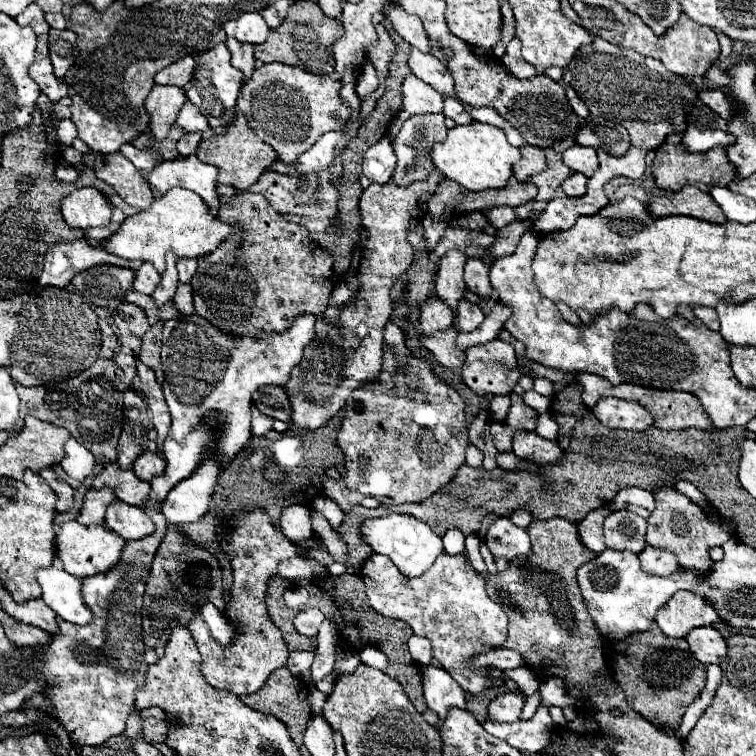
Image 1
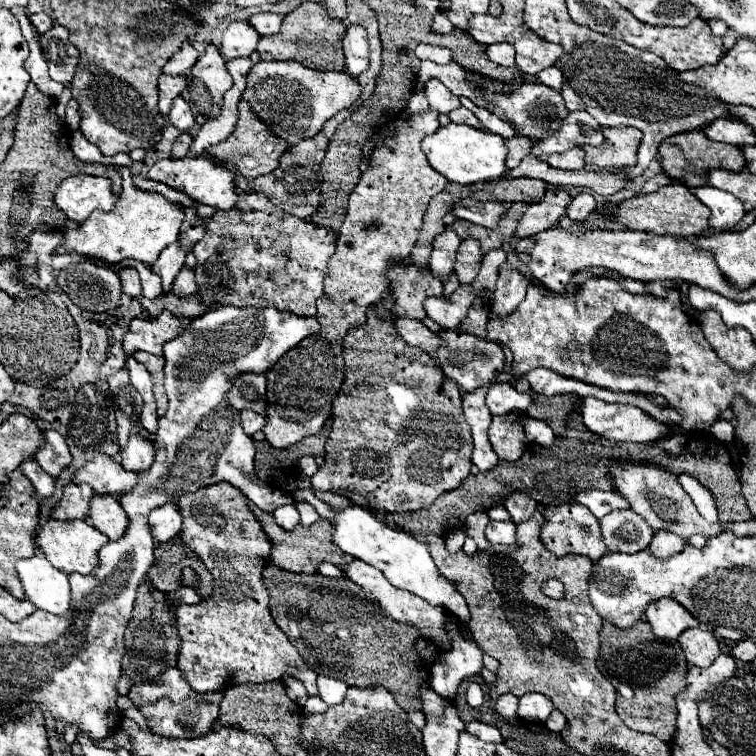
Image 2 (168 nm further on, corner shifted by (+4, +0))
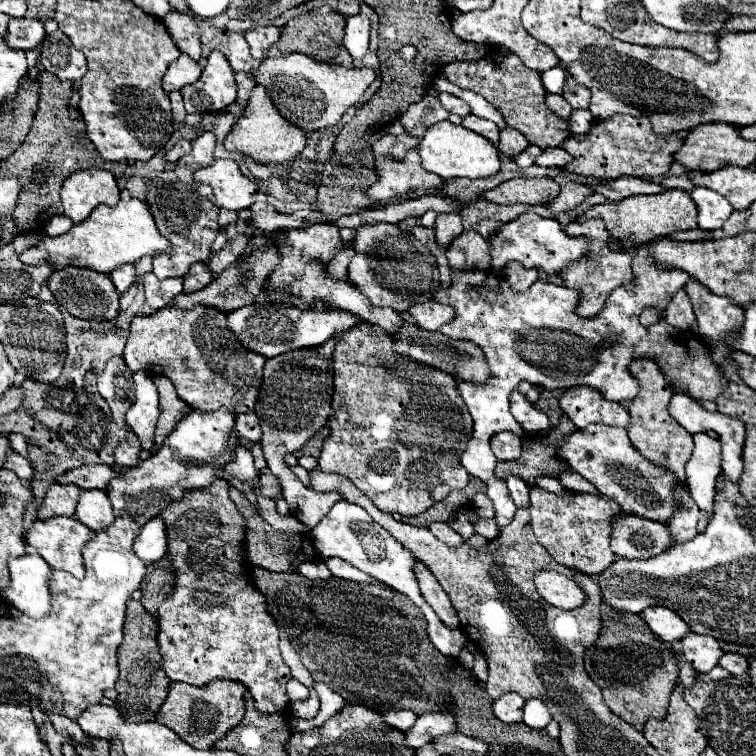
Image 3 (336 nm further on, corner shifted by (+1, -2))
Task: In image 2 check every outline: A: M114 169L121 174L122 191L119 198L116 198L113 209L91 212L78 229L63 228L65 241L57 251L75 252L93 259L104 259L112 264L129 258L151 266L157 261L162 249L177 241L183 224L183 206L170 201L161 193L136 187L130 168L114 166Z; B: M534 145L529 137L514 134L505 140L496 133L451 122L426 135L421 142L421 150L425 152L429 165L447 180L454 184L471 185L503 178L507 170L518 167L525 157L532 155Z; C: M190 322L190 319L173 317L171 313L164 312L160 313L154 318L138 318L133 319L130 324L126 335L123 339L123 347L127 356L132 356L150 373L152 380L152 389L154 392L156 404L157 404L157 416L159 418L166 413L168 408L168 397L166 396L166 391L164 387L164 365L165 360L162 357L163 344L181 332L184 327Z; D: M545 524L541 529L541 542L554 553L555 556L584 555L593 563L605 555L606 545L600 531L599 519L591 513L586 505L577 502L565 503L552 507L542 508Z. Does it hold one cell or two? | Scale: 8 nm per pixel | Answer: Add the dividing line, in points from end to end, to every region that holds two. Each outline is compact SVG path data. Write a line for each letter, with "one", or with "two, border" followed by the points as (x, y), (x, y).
A: one
B: two, border (505, 140), (507, 153), (504, 164), (508, 169)
C: two, border (131, 355), (139, 349), (161, 356)
D: one

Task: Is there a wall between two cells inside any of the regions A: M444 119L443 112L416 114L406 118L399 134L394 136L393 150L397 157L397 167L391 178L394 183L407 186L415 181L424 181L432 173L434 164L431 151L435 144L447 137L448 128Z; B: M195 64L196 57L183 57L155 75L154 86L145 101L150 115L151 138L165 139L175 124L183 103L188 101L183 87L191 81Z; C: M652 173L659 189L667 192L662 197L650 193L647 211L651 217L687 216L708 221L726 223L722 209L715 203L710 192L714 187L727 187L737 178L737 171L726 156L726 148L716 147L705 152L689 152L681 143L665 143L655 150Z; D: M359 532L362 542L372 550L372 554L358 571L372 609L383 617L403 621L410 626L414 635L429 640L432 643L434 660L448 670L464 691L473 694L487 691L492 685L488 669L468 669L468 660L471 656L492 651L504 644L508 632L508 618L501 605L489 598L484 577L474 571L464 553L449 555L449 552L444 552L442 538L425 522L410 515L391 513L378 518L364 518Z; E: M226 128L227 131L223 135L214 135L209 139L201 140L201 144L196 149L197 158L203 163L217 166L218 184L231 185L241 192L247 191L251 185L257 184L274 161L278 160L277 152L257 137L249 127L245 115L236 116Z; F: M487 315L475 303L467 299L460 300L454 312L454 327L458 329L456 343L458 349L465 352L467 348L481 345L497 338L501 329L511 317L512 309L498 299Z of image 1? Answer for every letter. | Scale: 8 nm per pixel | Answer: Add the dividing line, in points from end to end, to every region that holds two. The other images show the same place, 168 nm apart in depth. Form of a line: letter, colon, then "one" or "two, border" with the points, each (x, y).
A: one
B: two, border (154, 84), (174, 84), (182, 88)
C: two, border (667, 192), (678, 190), (686, 185), (693, 185), (709, 193)
D: two, border (444, 552), (418, 576), (405, 576), (384, 554), (372, 554)
E: one
F: two, border (486, 315), (473, 330), (458, 332)

